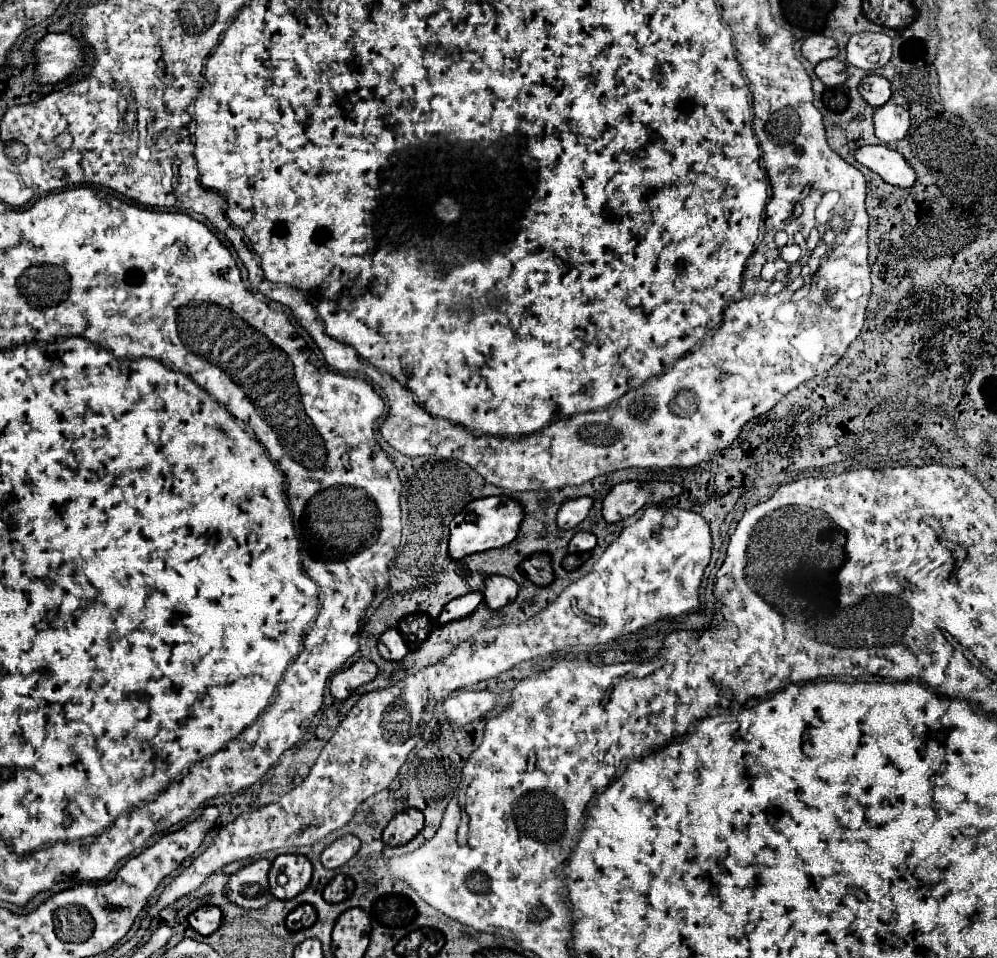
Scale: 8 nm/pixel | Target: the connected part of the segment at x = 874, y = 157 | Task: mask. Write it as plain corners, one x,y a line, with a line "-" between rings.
861,146
855,152
859,164
877,172
885,182
897,188
911,188
915,184
915,170
901,152
887,146

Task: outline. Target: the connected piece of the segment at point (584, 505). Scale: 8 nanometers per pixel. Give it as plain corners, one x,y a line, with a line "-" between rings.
575,498
571,502
565,502
565,506
561,506
561,510
557,514
557,526
561,530
575,528
579,522
585,520
591,504
593,504
591,498

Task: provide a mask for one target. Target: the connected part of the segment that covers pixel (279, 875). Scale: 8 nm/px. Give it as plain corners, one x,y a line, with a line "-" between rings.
277,856
271,866
271,892
279,900
291,900
301,894
313,876
313,866
307,856

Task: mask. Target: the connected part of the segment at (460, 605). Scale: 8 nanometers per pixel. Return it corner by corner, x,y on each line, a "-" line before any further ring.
471,592
471,594
465,594
465,596
459,596
459,598
451,600
443,608
443,612
439,614
437,624
445,626
447,622
455,622
455,620
461,620
461,618
467,618
467,614
471,614
481,604
481,600
483,600
481,592

